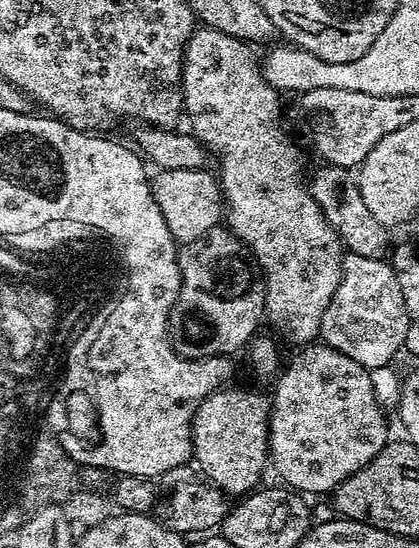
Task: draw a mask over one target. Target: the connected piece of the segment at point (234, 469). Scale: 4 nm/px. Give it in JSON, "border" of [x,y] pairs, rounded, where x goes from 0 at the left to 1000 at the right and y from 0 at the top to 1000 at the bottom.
{"border":[[[523,708],[508,719],[499,719],[484,734],[475,734],[463,750],[458,772],[458,797],[463,803],[461,834],[473,836],[470,849],[484,865],[511,885],[537,894],[542,903],[585,905],[618,885],[616,880],[640,858],[640,838],[649,828],[649,734],[642,724],[625,719],[594,719],[587,712],[549,712],[551,708]]]}

